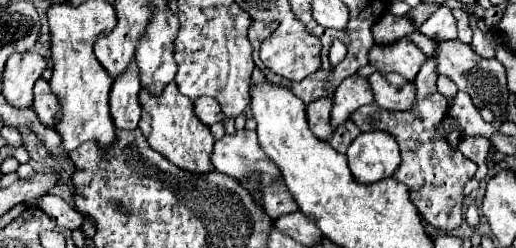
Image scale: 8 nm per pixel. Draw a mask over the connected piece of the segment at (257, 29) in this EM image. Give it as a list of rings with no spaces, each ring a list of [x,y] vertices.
[[[252,21],[250,29],[248,29],[248,39],[250,39],[252,49],[254,49],[254,61],[256,61],[256,67],[258,67],[258,69],[262,69],[262,71],[264,71],[266,67],[264,67],[264,63],[260,61],[258,51],[260,51],[262,41],[264,41],[264,39],[268,39],[268,37],[270,37],[270,33],[274,31],[272,27],[276,27],[276,25],[266,25],[266,23],[262,23],[262,21]]]

